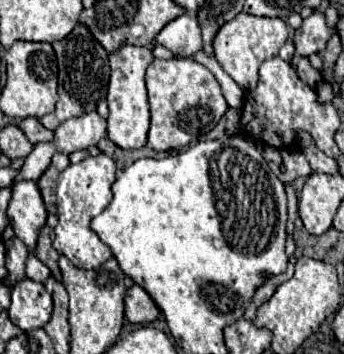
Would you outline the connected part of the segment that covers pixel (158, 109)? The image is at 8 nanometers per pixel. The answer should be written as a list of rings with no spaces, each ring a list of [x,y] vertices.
[[[154,58],[146,70],[146,84],[152,114],[146,146],[150,146],[156,152],[180,150],[192,144],[194,140],[208,134],[228,110],[228,104],[222,96],[220,84],[214,78],[214,74],[206,66],[190,58],[170,58],[170,60]]]

